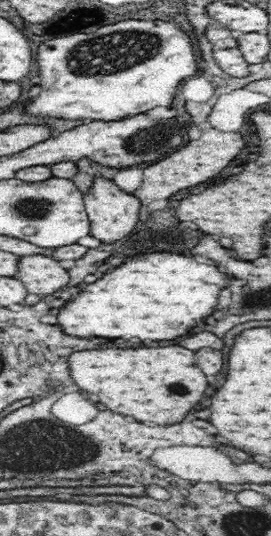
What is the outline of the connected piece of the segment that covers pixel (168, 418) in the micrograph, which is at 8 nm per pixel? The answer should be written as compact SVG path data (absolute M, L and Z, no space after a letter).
M180 345L138 347L138 349L78 350L69 355L68 365L76 385L93 396L95 401L104 403L110 411L129 416L139 422L163 426L180 423L186 417L186 413L202 399L208 383L202 369L196 367L196 355Z

